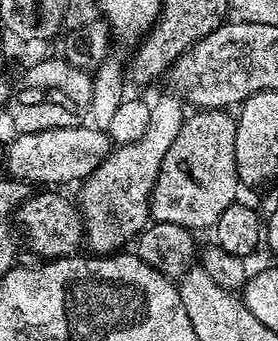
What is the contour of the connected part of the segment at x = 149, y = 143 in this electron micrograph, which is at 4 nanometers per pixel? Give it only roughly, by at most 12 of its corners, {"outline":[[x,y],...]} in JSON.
{"outline":[[153,102],[146,133],[83,180],[86,247],[103,257],[149,222],[158,169],[186,118]]}

